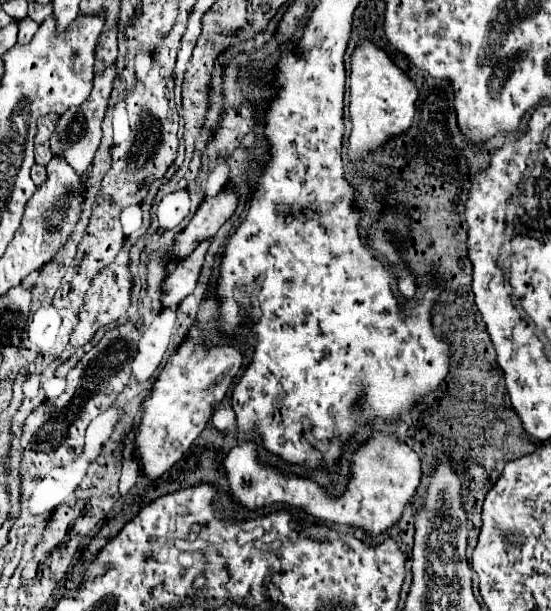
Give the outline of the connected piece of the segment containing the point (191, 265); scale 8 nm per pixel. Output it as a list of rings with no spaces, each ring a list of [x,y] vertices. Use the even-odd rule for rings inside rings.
[[[204,240],[202,244],[198,244],[198,248],[192,252],[192,256],[182,260],[170,272],[170,276],[166,278],[164,288],[162,288],[162,306],[164,308],[180,304],[196,288],[208,246],[210,246],[210,240]]]

